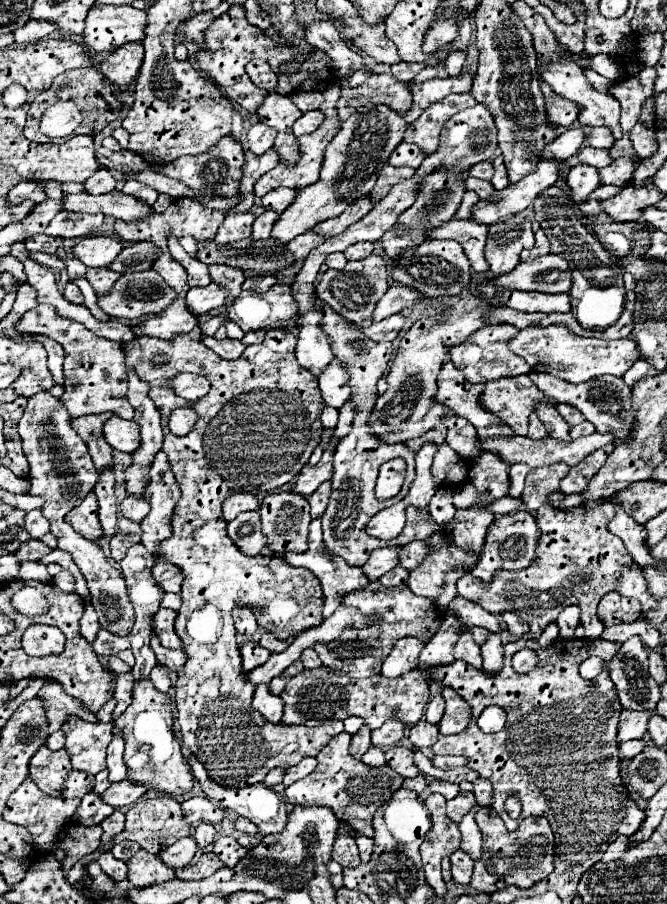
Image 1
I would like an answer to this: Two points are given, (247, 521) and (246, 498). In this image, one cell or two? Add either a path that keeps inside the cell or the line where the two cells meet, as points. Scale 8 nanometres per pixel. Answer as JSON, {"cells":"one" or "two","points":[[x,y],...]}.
{"cells":"two","points":[[227,523],[234,520],[234,518],[236,518],[236,516],[238,516],[238,514],[241,514],[242,512],[259,510]]}

